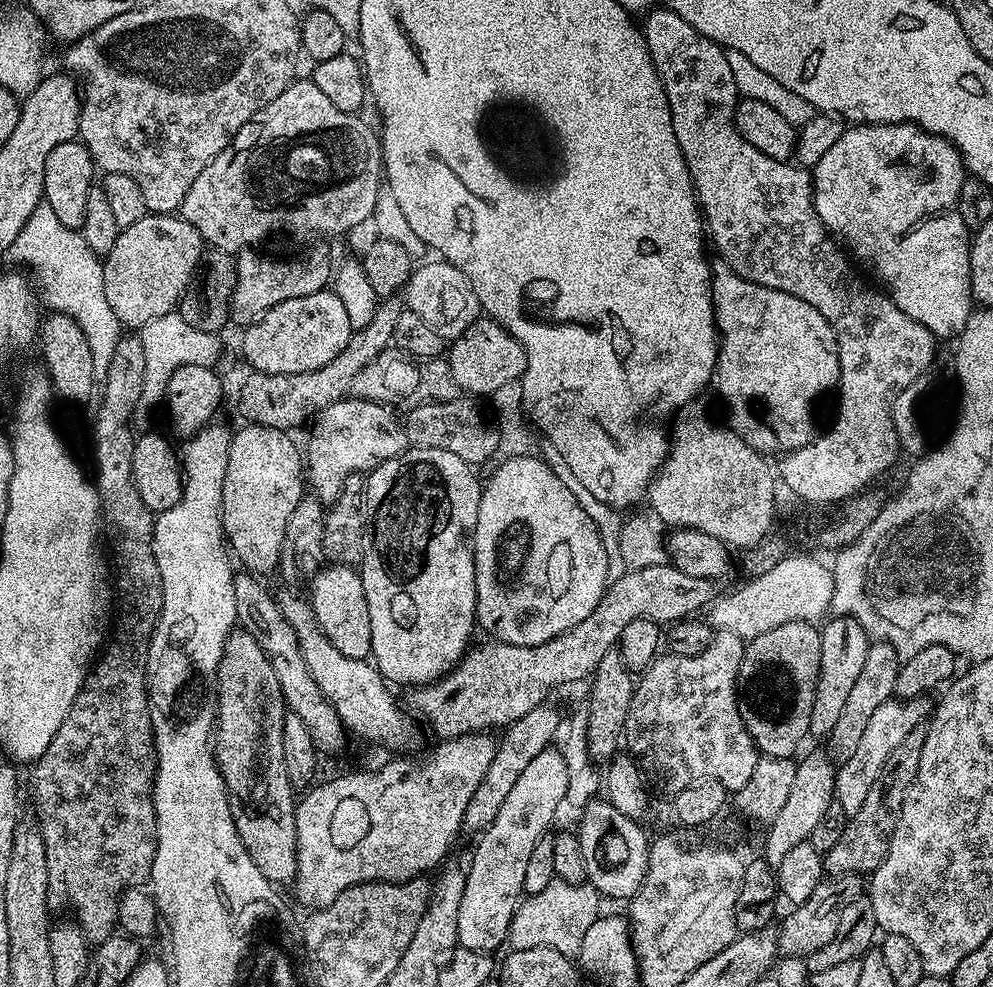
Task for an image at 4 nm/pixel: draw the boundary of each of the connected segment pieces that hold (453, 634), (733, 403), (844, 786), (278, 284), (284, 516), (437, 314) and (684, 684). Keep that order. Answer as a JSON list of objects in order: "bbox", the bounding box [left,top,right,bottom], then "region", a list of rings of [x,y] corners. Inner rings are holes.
[{"bbox":[358,447,482,686],"region":[[[409,447],[400,455],[382,462],[366,476],[366,504],[370,509],[370,551],[358,565],[362,578],[362,590],[366,590],[366,606],[370,610],[370,638],[372,639],[372,655],[380,675],[385,681],[407,686],[432,684],[459,664],[464,653],[470,647],[468,639],[472,636],[472,628],[476,623],[476,563],[472,553],[471,535],[478,522],[478,506],[482,491],[481,481],[476,481],[473,465],[462,462],[458,454],[449,454],[446,450],[430,450],[429,448]]]},{"bbox":[711,262,840,454],"region":[[[723,262],[713,263],[711,270],[712,305],[718,333],[714,388],[720,391],[732,415],[731,427],[761,454],[787,454],[812,443],[818,435],[816,416],[812,413],[816,399],[831,388],[833,391],[840,382],[840,355],[830,322],[826,322],[826,318],[822,318],[810,302],[802,302],[802,298],[794,298],[794,294],[750,282]]]},{"bbox":[834,698,930,818],"region":[[[893,698],[882,702],[882,706],[878,706],[878,710],[874,710],[874,715],[870,718],[866,731],[862,733],[862,738],[858,742],[858,750],[854,750],[854,754],[847,757],[836,769],[836,794],[834,800],[835,803],[842,806],[845,817],[851,818],[858,810],[862,810],[862,802],[866,802],[866,794],[870,794],[870,786],[874,786],[874,782],[882,774],[885,766],[888,765],[890,754],[894,754],[894,749],[902,743],[902,738],[906,738],[906,734],[910,734],[910,730],[921,727],[929,719],[930,704],[928,708],[928,702],[924,698],[915,700]]]},{"bbox":[230,248,334,326],"region":[[[324,248],[314,249],[301,260],[275,260],[272,256],[263,256],[256,251],[260,250],[245,250],[235,257],[236,285],[230,316],[240,326],[257,324],[270,309],[278,306],[278,302],[306,298],[306,294],[325,291],[333,279],[334,264],[328,261],[328,252]]]},{"bbox":[222,423,306,574],"region":[[[245,423],[244,428],[236,428],[232,434],[230,442],[230,458],[226,462],[226,482],[222,486],[222,522],[224,523],[224,534],[226,543],[230,549],[231,555],[237,561],[241,560],[243,567],[253,574],[265,574],[264,572],[277,571],[280,563],[280,555],[282,554],[282,546],[286,538],[286,522],[290,522],[290,514],[294,514],[294,506],[298,506],[301,497],[306,494],[306,472],[302,467],[302,452],[296,449],[296,444],[291,440],[287,431],[278,428],[267,428],[266,426],[258,426],[257,424]]]},{"bbox":[402,258,482,338],"region":[[[439,258],[433,259],[433,261],[433,264],[424,262],[419,266],[413,267],[410,278],[402,289],[402,299],[407,311],[419,314],[432,329],[438,330],[440,336],[455,338],[462,334],[462,330],[466,330],[466,326],[470,326],[474,321],[481,319],[482,309],[478,302],[478,294],[474,294],[470,282],[464,277],[462,270],[458,270],[453,264],[449,264]]]},{"bbox":[623,631,758,798],"region":[[[717,631],[702,654],[657,655],[656,661],[645,668],[639,677],[636,693],[632,695],[630,710],[626,714],[623,743],[640,767],[645,781],[655,791],[657,788],[665,798],[674,797],[686,790],[686,786],[694,786],[694,782],[703,780],[722,782],[722,786],[732,794],[750,782],[758,753],[740,717],[736,695],[738,666],[742,666],[745,647],[746,641],[738,634]]]}]

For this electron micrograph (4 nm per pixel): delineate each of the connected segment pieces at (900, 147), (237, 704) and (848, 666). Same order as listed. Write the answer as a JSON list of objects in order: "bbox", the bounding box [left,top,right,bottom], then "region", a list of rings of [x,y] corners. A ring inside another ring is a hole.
[{"bbox":[811,124,974,341],"region":[[[858,124],[844,131],[838,142],[834,142],[834,146],[830,146],[826,154],[822,154],[822,158],[815,168],[811,169],[811,173],[812,197],[818,218],[833,237],[841,236],[852,247],[851,255],[853,257],[856,255],[885,284],[883,287],[898,306],[898,310],[902,310],[902,314],[910,314],[914,322],[922,322],[922,326],[926,326],[926,330],[930,330],[932,335],[941,341],[948,339],[951,341],[959,337],[960,331],[964,329],[974,311],[970,286],[970,250],[972,249],[970,229],[962,222],[962,214],[959,210],[960,191],[966,179],[964,158],[960,151],[943,136],[933,136],[917,124]]]},{"bbox":[214,630,298,886],"region":[[[233,630],[228,635],[222,662],[218,666],[216,686],[218,703],[214,729],[214,751],[216,764],[220,768],[224,785],[228,791],[234,826],[242,838],[242,846],[246,846],[250,858],[254,858],[254,866],[262,870],[264,877],[273,886],[291,885],[296,878],[296,806],[298,800],[290,786],[290,778],[286,778],[286,758],[282,754],[286,705],[282,686],[278,686],[278,678],[274,674],[274,666],[270,666],[270,658],[266,658],[266,650],[258,646],[258,642],[250,633]]]},{"bbox":[808,615,870,738],"region":[[[835,615],[828,625],[823,625],[820,641],[822,642],[820,680],[816,683],[814,710],[810,710],[808,730],[813,737],[828,738],[831,737],[834,725],[842,714],[846,698],[866,662],[866,650],[870,643],[870,637],[864,633],[862,626],[854,618]]]}]

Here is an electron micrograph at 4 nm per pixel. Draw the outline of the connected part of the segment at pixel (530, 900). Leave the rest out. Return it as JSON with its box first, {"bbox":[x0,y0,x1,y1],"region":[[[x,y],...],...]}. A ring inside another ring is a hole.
{"bbox":[507,879,602,958],"region":[[[558,879],[552,880],[550,886],[546,886],[546,890],[521,899],[508,927],[507,947],[513,952],[549,948],[558,950],[569,958],[579,957],[586,930],[590,930],[590,926],[594,926],[594,922],[602,915],[600,903],[600,893],[587,882],[571,884]]]}

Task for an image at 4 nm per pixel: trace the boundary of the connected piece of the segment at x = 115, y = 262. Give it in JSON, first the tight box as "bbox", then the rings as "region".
{"bbox":[102,214,206,330],"region":[[[146,214],[120,229],[114,250],[103,257],[102,263],[106,302],[118,314],[121,325],[128,330],[139,330],[144,324],[171,313],[181,296],[189,291],[205,252],[206,245],[198,230],[176,214]]]}

